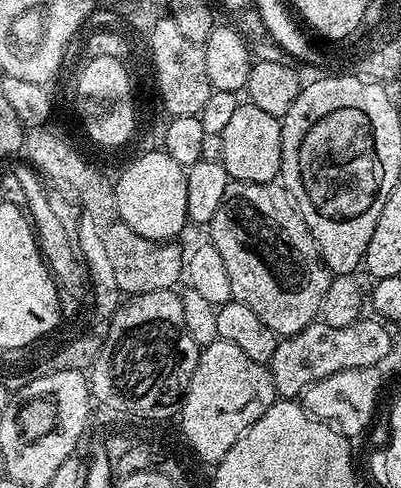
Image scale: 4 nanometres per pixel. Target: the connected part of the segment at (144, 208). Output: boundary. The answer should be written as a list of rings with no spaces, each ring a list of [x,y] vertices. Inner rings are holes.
[[[164,151],[142,153],[113,182],[114,207],[118,218],[136,235],[153,241],[173,242],[174,236],[188,225],[186,212],[188,199],[186,191],[186,169],[172,155]]]

